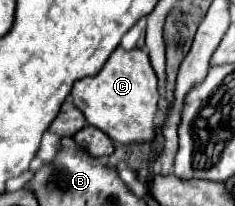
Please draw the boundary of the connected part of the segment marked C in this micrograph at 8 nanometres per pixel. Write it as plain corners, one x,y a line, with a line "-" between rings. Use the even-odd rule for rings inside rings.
117,47
105,67
95,77
85,77
75,81
71,89
73,103
81,109
87,123
107,133
117,143
131,141
153,141
153,119
157,113
159,91
157,75
149,63
149,55
143,49
125,51

